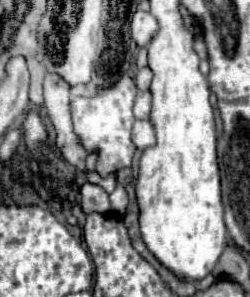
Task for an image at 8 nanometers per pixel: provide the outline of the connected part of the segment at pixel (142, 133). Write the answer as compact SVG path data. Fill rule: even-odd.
M138 120L132 128L132 142L136 148L148 148L148 146L154 146L154 128L150 124L150 120Z

